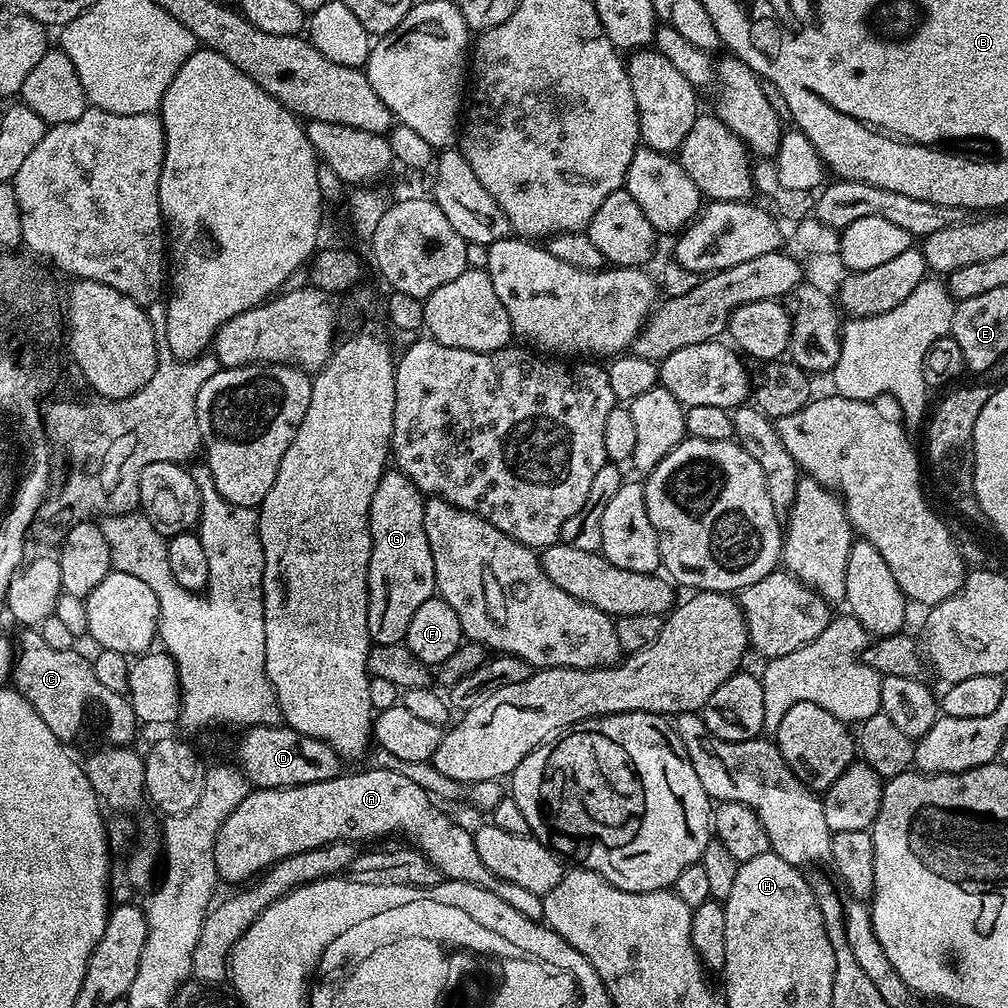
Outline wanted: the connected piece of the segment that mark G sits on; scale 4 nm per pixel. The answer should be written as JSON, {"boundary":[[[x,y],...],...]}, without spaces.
{"boundary":[[[398,470],[385,471],[384,477],[378,482],[378,490],[374,490],[374,498],[370,502],[370,510],[368,511],[368,525],[370,526],[370,534],[372,535],[372,549],[370,550],[370,566],[368,567],[368,638],[372,644],[399,644],[408,635],[408,627],[410,626],[410,618],[414,618],[414,614],[418,610],[418,606],[422,606],[422,602],[433,599],[436,592],[436,575],[434,574],[434,554],[430,554],[430,542],[426,538],[426,526],[424,525],[424,502],[425,497],[414,486],[414,482],[410,482],[410,478],[406,478]]]}

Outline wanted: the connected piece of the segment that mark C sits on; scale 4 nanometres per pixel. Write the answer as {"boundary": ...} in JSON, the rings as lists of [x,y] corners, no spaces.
{"boundary":[[[38,630],[21,632],[24,633],[14,652],[11,679],[16,691],[22,693],[34,710],[38,710],[42,722],[54,730],[57,738],[66,746],[71,745],[71,740],[105,748],[131,745],[138,721],[127,695],[119,696],[114,694],[114,690],[102,686],[88,656],[79,656],[78,651],[73,649],[56,650],[48,646]]]}

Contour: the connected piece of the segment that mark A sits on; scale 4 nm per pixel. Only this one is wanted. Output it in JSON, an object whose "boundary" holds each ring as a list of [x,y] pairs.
{"boundary":[[[368,766],[365,772],[356,772],[353,776],[341,774],[335,776],[333,780],[323,780],[293,788],[258,788],[249,791],[248,797],[238,805],[234,814],[230,814],[230,818],[226,818],[226,822],[222,822],[218,830],[218,838],[214,842],[216,875],[223,883],[225,880],[228,884],[236,884],[232,886],[240,886],[290,854],[298,854],[302,850],[311,848],[321,848],[322,845],[335,840],[349,842],[380,840],[383,836],[392,836],[397,832],[398,835],[405,836],[408,839],[405,841],[414,846],[416,851],[448,880],[464,882],[476,890],[479,888],[490,890],[490,894],[498,894],[498,898],[502,898],[506,906],[518,910],[518,914],[524,914],[531,920],[543,921],[543,895],[525,890],[520,884],[506,882],[502,876],[495,876],[486,866],[486,862],[482,862],[480,852],[474,846],[473,833],[467,832],[458,821],[451,820],[446,813],[439,812],[432,802],[434,803],[433,797],[405,775],[375,766]]]}

